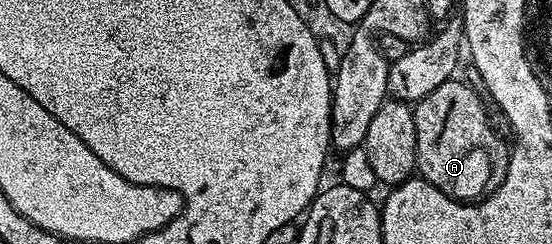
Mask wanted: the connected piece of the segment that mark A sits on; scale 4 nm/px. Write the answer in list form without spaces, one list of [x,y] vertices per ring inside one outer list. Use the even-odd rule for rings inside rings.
[[[458,81],[440,84],[440,88],[428,92],[428,96],[413,107],[418,153],[416,170],[448,197],[474,200],[487,193],[490,177],[494,177],[495,183],[504,180],[508,150],[502,147],[497,132],[490,127],[483,95],[478,95],[468,83]]]

